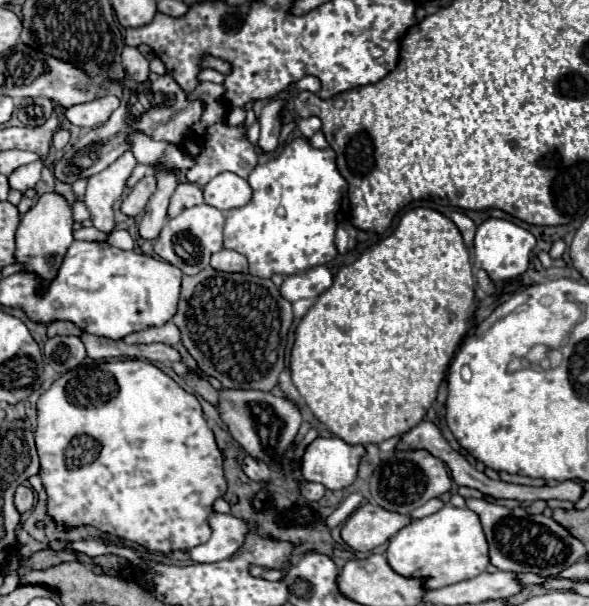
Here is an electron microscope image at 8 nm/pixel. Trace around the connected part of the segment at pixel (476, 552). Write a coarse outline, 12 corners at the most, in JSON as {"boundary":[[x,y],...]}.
{"boundary":[[447,504],[389,540],[399,576],[443,588],[479,576],[479,516]]}

